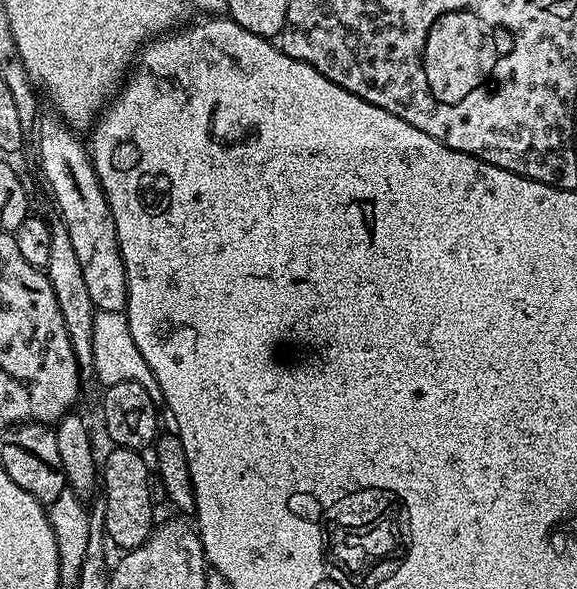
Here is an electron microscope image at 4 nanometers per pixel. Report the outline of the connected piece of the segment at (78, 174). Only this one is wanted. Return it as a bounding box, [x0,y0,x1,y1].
[40,117,128,314]

